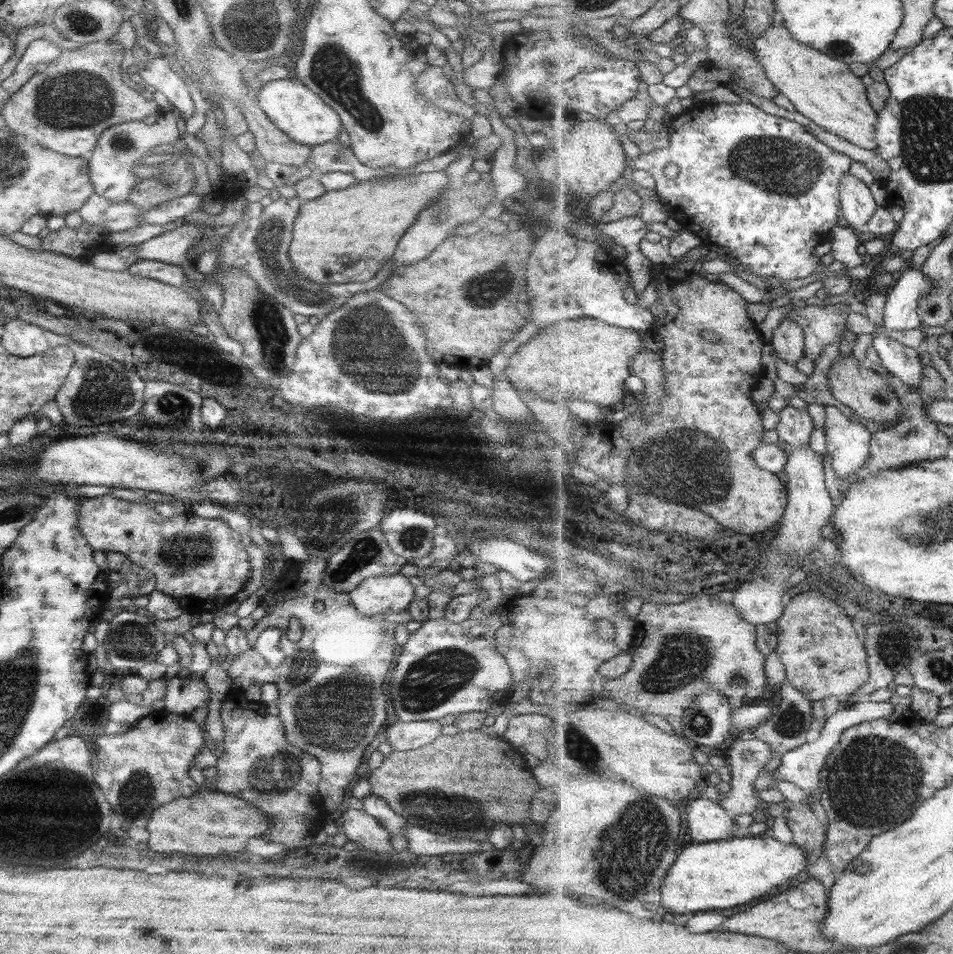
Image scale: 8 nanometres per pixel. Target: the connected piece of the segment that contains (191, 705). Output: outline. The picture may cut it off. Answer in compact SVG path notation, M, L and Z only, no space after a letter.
M175 676L166 684L166 691L162 696L163 709L170 714L190 716L193 711L207 703L208 696L209 689L200 677Z

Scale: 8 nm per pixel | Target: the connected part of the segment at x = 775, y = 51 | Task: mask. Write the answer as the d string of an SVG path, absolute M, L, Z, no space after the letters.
M780 18L754 41L754 50L767 78L800 114L861 148L873 151L878 148L876 126L880 120L879 111L870 102L867 86L860 76L851 72L849 64L793 39L793 33Z

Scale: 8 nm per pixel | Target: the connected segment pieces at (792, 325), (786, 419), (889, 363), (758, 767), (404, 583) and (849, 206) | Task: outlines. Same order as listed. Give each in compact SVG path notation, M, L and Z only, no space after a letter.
M785 317L773 330L772 340L769 342L785 363L797 366L797 363L806 356L804 330L792 318Z
M788 406L782 411L782 417L776 426L778 438L788 442L793 448L807 448L815 431L813 418L806 410L799 410Z
M884 325L875 326L872 347L882 360L882 365L905 384L911 385L921 396L920 389L923 374L923 362L919 348L911 348L885 336Z
M735 737L725 748L725 752L729 758L732 779L730 780L731 788L727 793L727 797L720 801L720 805L733 815L753 814L759 806L764 806L765 804L758 796L755 780L759 778L763 770L777 762L773 745L769 745L756 737L753 740L740 740Z
M392 575L367 577L347 592L357 612L365 616L405 612L413 599L407 577Z
M850 172L840 184L840 205L845 221L852 229L865 229L876 210L880 207L869 185L853 176Z

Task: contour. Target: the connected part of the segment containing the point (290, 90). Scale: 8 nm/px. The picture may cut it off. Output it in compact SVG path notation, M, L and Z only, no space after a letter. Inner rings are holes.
M291 78L272 80L263 83L255 95L265 116L293 142L312 147L337 139L342 128L337 113L302 83L292 82Z

